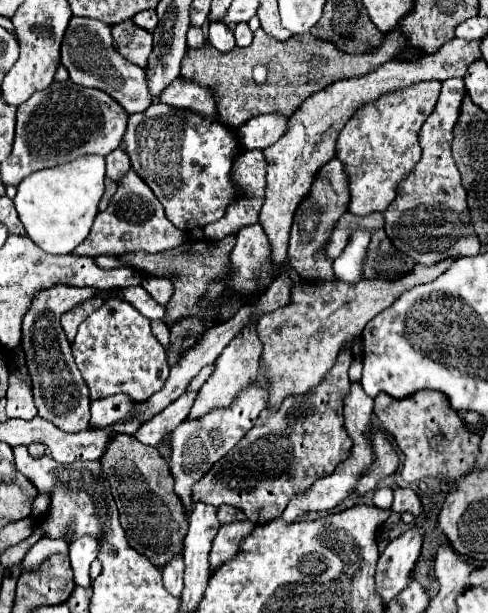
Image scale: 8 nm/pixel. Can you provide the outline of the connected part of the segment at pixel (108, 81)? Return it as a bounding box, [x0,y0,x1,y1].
[60,17,154,115]

